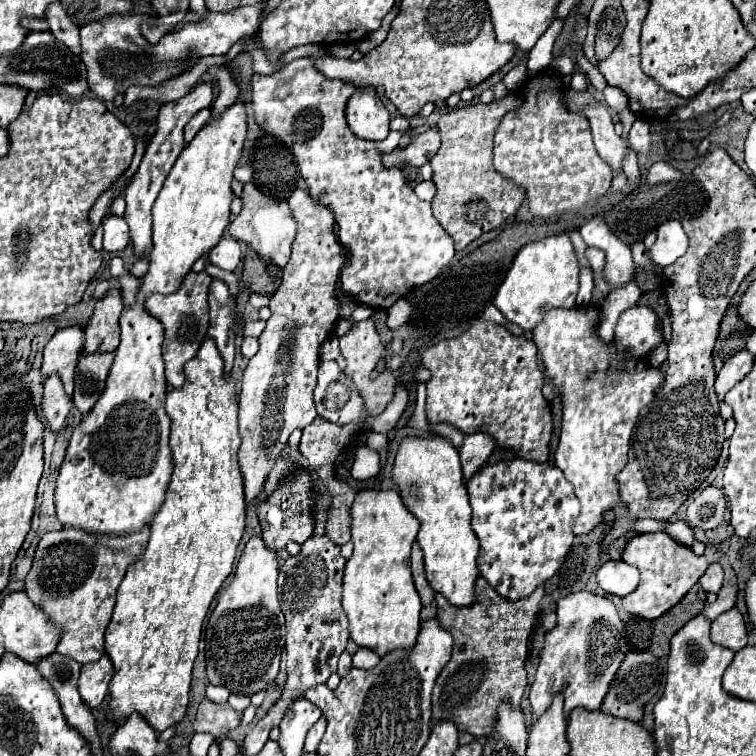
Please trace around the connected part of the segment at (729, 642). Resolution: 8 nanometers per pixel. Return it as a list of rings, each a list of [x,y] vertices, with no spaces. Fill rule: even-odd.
[[[739,609],[725,611],[711,623],[711,639],[731,651],[739,651],[747,645],[747,627]]]

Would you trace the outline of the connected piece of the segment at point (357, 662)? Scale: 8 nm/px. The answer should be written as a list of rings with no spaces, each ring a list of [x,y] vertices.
[[[357,649],[353,655],[353,667],[357,669],[371,669],[379,663],[379,655],[375,655],[371,649]]]

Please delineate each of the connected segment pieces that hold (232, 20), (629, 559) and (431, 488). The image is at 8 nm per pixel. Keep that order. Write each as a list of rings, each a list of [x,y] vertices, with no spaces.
[[[239,7],[229,13],[209,13],[207,19],[201,23],[187,23],[181,31],[171,31],[167,33],[155,47],[147,45],[147,41],[141,37],[139,25],[141,23],[153,23],[153,17],[143,17],[143,19],[133,19],[133,21],[115,21],[115,23],[83,23],[81,25],[81,61],[87,67],[87,77],[89,77],[89,89],[101,97],[103,101],[113,101],[117,93],[127,91],[131,85],[149,85],[155,87],[163,83],[163,79],[179,75],[187,65],[193,65],[199,57],[205,55],[227,55],[227,51],[243,37],[243,35],[253,35],[259,29],[259,15],[261,7]]]
[[[663,531],[635,535],[623,549],[623,561],[637,567],[641,573],[639,587],[631,595],[623,597],[623,609],[635,617],[651,621],[675,607],[687,595],[687,591],[699,581],[699,577],[705,573],[709,565],[705,557],[697,557],[689,547],[677,543]]]
[[[407,437],[403,439],[399,453],[395,457],[393,481],[401,489],[399,495],[409,511],[419,519],[419,535],[417,541],[425,553],[425,573],[431,589],[449,599],[455,607],[471,607],[475,603],[475,581],[479,577],[477,571],[477,555],[479,555],[479,539],[471,529],[471,507],[467,499],[467,489],[461,477],[461,463],[457,449],[443,437]]]

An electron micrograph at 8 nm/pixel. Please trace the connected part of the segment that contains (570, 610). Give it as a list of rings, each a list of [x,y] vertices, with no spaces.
[[[579,591],[563,597],[557,603],[557,625],[545,633],[545,643],[539,655],[539,667],[535,683],[531,685],[531,707],[533,721],[537,721],[553,701],[553,695],[561,693],[565,697],[565,717],[575,707],[599,709],[609,683],[621,667],[629,645],[625,639],[625,623],[619,619],[617,607],[601,595]]]

